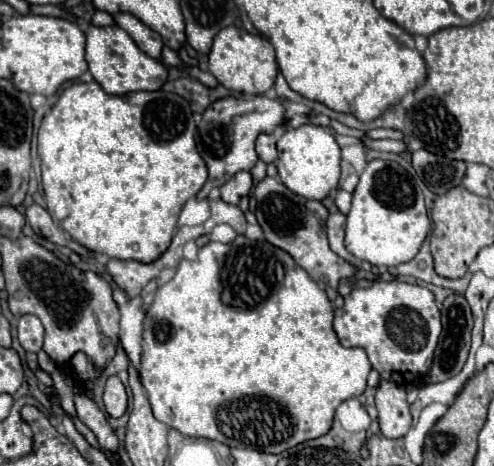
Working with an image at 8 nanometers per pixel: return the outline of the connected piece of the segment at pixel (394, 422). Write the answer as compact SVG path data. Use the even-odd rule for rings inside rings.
M380 381L376 389L376 409L380 431L388 439L400 439L412 425L410 407L406 401L406 389L392 381Z

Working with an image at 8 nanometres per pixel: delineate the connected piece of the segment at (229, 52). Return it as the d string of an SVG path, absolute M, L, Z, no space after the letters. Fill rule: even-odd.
M224 27L216 37L210 51L210 73L230 91L238 91L244 95L264 95L274 87L278 65L274 57L274 47L268 39L248 33L240 27Z

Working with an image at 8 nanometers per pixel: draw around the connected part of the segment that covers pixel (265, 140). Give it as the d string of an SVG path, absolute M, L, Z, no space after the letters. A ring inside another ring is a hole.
M260 133L256 139L256 153L264 163L276 161L276 135L274 133Z

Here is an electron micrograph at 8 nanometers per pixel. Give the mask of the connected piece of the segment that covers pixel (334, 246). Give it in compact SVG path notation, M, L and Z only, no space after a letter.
M332 213L326 219L326 233L328 233L328 241L330 241L330 249L340 255L344 261L348 263L356 263L356 257L352 253L348 253L348 249L344 247L344 225L346 225L346 215L342 213Z

